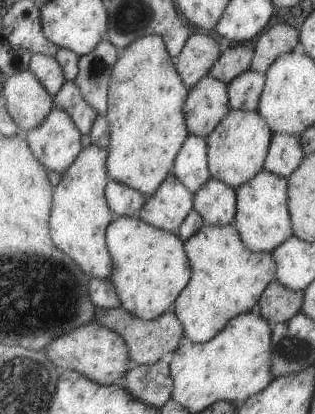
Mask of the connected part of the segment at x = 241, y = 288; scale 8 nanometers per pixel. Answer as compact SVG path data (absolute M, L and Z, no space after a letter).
M207 223L187 241L184 241L189 263L192 267L192 276L187 287L181 291L174 303L173 312L183 324L184 335L195 343L205 343L216 336L227 325L227 322L236 315L251 312L257 309L262 293L276 278L276 261L271 252L251 251L240 238L239 230L233 223L222 226L212 226Z

